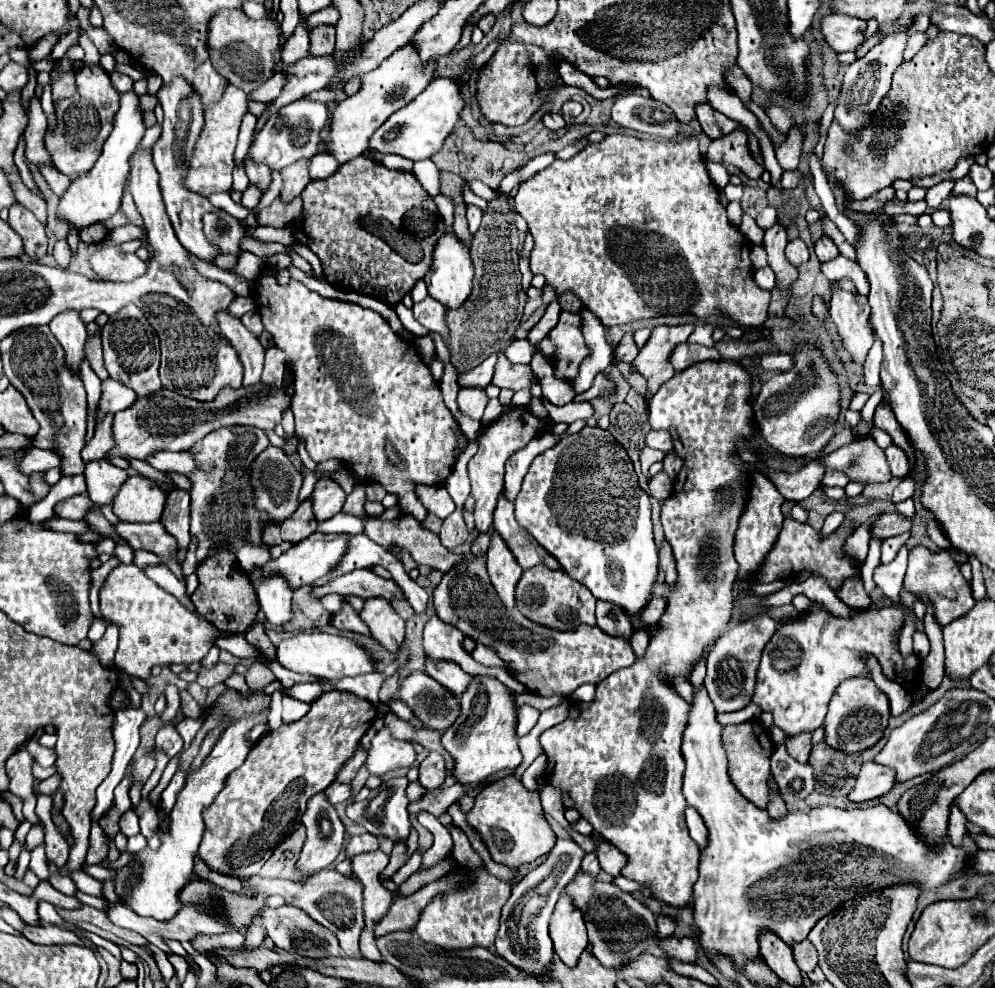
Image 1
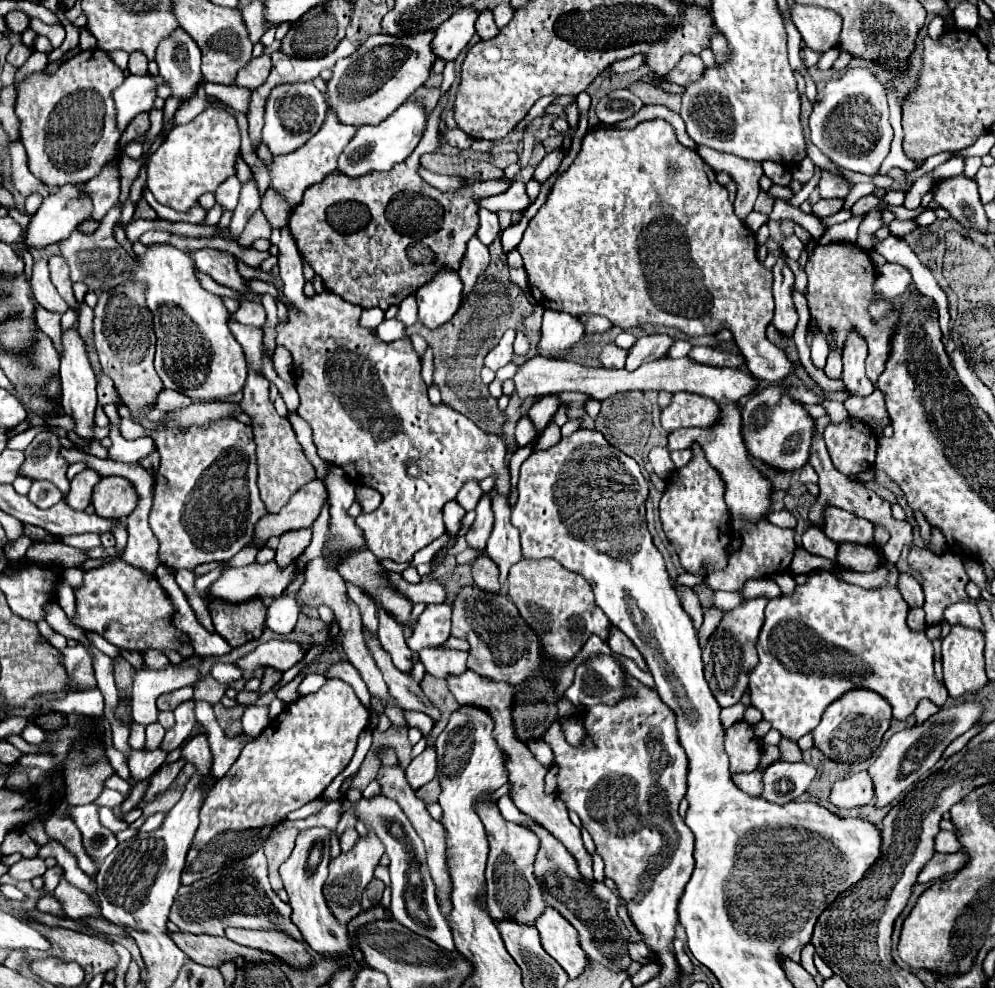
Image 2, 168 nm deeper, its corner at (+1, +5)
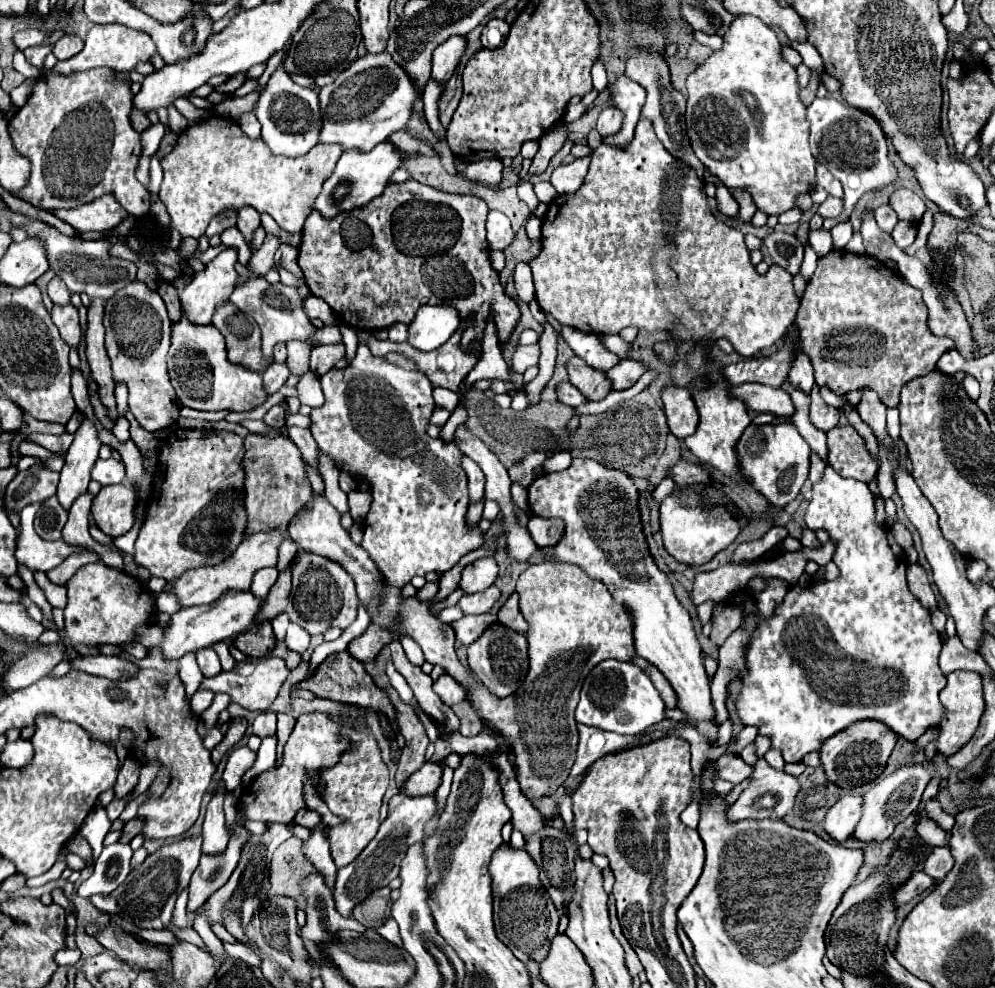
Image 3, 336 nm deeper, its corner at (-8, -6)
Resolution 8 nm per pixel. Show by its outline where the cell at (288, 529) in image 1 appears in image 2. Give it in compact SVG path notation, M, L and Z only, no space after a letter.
M299 528L299 530L285 532L277 546L275 562L279 566L291 564L297 556L301 556L301 552L309 546L309 542L311 542L311 528Z

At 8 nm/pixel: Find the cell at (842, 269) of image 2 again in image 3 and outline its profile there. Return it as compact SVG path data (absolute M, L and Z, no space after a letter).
M830 251L818 259L818 267L808 281L808 287L800 299L800 309L794 319L798 335L794 341L782 339L778 351L766 359L746 359L724 367L724 377L732 387L742 383L762 383L780 389L796 353L810 357L814 367L816 387L828 387L832 393L844 395L856 389L874 389L886 407L896 407L900 401L900 389L912 379L924 377L936 367L940 355L948 349L956 349L952 339L936 339L928 331L928 311L918 289L908 285L896 271L888 269L886 263L872 259L870 255L852 255L848 251Z

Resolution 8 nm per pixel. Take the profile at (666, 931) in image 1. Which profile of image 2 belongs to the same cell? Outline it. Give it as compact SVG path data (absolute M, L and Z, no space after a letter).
M643 941L628 944L628 953L633 961L644 965L656 958L656 954L652 952Z

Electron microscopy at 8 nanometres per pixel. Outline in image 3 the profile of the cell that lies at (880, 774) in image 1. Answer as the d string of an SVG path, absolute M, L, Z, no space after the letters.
M846 794L826 813L824 831L836 843L844 843L854 832L862 815L862 799L860 795Z

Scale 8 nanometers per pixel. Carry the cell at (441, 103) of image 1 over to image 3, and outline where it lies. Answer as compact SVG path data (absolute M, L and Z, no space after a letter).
M388 141L380 143L376 149L366 153L360 153L360 151L342 153L332 175L324 181L320 195L312 203L312 209L318 211L324 219L332 219L338 215L338 211L342 213L342 211L352 211L356 207L364 207L366 203L370 203L374 197L378 197L384 191L392 173L400 167L400 159L404 157L406 155Z

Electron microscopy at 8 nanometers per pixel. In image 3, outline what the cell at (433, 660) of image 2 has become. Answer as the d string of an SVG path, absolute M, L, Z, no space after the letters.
M442 675L436 683L434 683L434 691L440 695L440 699L452 707L456 703L462 703L466 699L466 691L460 683L456 683L450 675Z

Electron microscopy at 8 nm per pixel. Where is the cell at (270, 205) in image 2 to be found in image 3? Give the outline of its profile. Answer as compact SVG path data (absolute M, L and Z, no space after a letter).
M268 235L266 241L264 241L264 245L252 255L252 259L248 261L246 267L248 267L252 273L256 273L256 275L266 275L266 273L274 267L274 253L276 253L278 247L280 247L278 237Z

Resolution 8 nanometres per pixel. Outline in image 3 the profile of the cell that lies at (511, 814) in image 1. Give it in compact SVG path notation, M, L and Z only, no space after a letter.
M502 845L492 855L488 871L492 877L496 935L522 963L544 961L550 951L550 943L556 935L560 915L538 879L536 863L524 849L510 849L508 845Z

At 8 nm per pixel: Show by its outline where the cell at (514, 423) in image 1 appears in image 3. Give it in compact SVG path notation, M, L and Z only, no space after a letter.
M492 557L478 559L478 561L464 567L458 587L466 595L472 595L472 593L488 589L496 581L496 575L498 575L498 563Z

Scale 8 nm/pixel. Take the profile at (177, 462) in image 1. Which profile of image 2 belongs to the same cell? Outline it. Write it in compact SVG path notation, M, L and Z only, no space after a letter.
M115 404L105 406L105 414L111 422L111 448L109 448L109 458L117 462L127 462L127 464L139 464L143 458L151 456L157 452L157 446L151 438L137 438L137 440L125 440L119 430L119 412Z

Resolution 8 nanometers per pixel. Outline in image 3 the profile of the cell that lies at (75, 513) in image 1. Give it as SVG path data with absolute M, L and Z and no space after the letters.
M50 497L48 501L44 501L40 505L40 509L36 513L34 529L42 539L58 541L66 519L68 519L68 513L60 507L60 503L56 503L56 497Z

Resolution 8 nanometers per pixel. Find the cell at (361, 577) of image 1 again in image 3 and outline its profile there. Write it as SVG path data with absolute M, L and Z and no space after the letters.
M488 587L486 591L480 591L476 595L464 595L460 601L458 601L458 607L470 615L470 613L488 613L494 603L500 599L500 589L498 587Z

